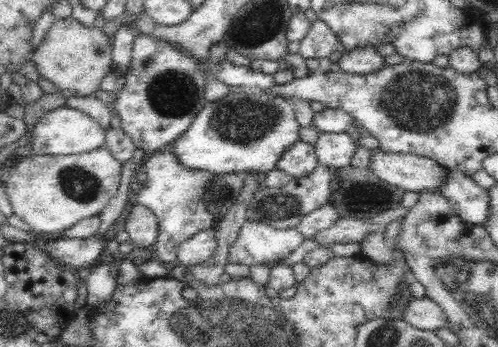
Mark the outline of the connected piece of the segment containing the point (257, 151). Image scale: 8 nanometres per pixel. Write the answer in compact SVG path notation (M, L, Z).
M244 89L238 93L229 92L215 102L207 102L197 113L189 128L173 142L173 154L183 167L191 170L227 173L269 173L277 168L280 156L300 139L301 126L295 119L293 102L266 91Z

